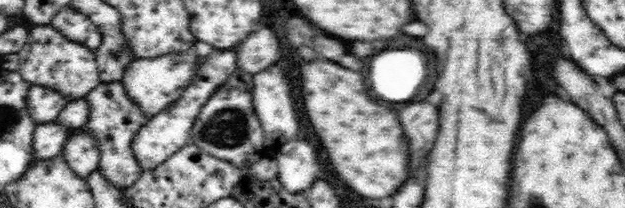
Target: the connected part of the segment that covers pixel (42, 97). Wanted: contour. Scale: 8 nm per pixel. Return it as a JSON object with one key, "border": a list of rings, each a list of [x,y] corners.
{"border":[[[39,85],[29,87],[27,100],[29,116],[32,116],[36,125],[53,123],[69,103],[55,90]]]}

